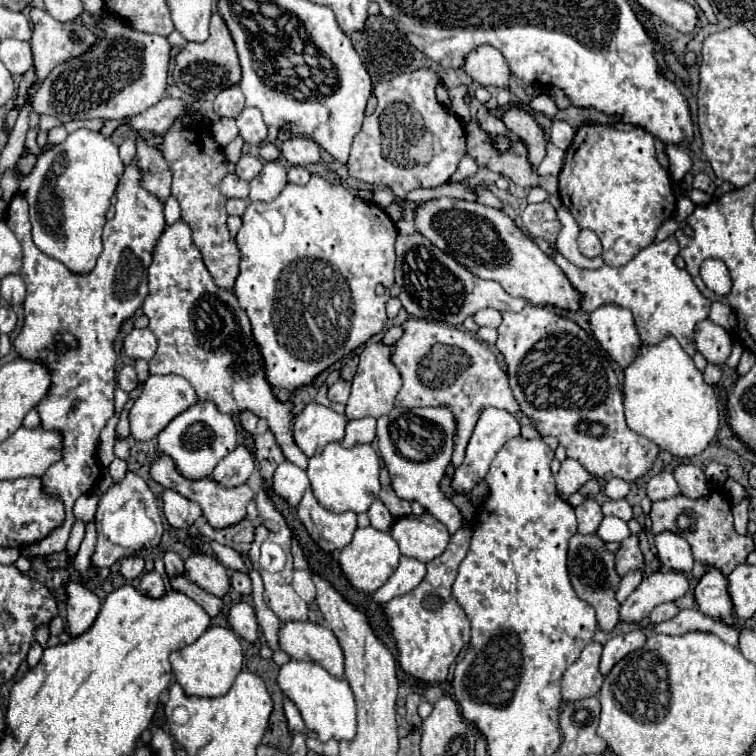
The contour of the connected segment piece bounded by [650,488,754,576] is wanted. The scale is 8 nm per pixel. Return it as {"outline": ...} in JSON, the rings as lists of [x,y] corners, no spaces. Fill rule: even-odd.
{"outline":[[[712,488],[708,496],[702,498],[688,498],[684,494],[652,502],[650,510],[650,520],[652,520],[652,534],[670,530],[682,536],[690,548],[692,554],[698,562],[706,566],[716,566],[720,568],[726,576],[742,562],[746,562],[748,554],[754,550],[754,542],[750,536],[740,536],[734,530],[734,518],[732,518],[732,502],[726,490],[722,488]]]}

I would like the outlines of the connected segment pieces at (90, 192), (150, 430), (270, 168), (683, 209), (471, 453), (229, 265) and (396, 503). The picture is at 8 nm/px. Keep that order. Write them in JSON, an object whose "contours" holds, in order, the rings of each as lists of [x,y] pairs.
{"contours":[[[[88,128],[72,132],[62,144],[38,156],[32,174],[20,180],[20,190],[30,204],[36,246],[76,274],[90,272],[102,252],[100,232],[106,224],[106,210],[110,208],[110,198],[122,170],[124,162],[112,138]]],[[[150,376],[142,386],[142,394],[136,398],[130,410],[130,432],[136,440],[154,440],[178,414],[198,402],[194,388],[182,376]]],[[[266,162],[260,174],[250,182],[250,200],[272,202],[286,186],[286,168],[282,162]]],[[[680,198],[678,200],[678,206],[676,206],[676,216],[674,218],[678,222],[684,222],[694,212],[694,208],[696,208],[696,204],[690,198]]],[[[486,408],[482,414],[480,414],[480,420],[474,428],[474,434],[468,442],[468,448],[466,448],[466,458],[462,462],[462,466],[454,472],[454,478],[452,478],[452,488],[456,492],[462,492],[462,494],[468,494],[480,480],[484,480],[488,468],[490,468],[490,462],[494,460],[496,452],[514,436],[520,434],[520,424],[518,420],[506,412],[506,410],[498,410],[498,408]]],[[[180,120],[166,132],[164,144],[160,146],[164,152],[166,162],[170,164],[174,182],[172,182],[172,194],[180,200],[182,208],[182,220],[190,224],[192,238],[196,246],[200,248],[204,256],[204,264],[214,276],[214,282],[220,288],[234,288],[234,282],[240,274],[240,250],[236,246],[236,240],[228,234],[226,228],[226,196],[220,192],[220,182],[228,174],[226,170],[226,156],[222,154],[220,146],[212,138],[208,130],[196,130],[196,128],[182,128]]],[[[386,468],[380,470],[380,484],[382,484],[382,492],[380,492],[380,500],[382,504],[392,512],[394,518],[404,518],[404,516],[410,516],[410,502],[406,500],[400,500],[394,492],[392,492],[392,486],[390,486],[390,474]]]]}

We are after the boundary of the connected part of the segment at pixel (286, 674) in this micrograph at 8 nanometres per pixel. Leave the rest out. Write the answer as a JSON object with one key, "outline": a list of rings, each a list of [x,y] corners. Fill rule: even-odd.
{"outline":[[[290,660],[280,668],[278,686],[282,694],[296,704],[308,730],[318,732],[320,742],[328,740],[352,740],[356,734],[356,704],[350,684],[344,678],[336,678],[326,672],[320,664]]]}

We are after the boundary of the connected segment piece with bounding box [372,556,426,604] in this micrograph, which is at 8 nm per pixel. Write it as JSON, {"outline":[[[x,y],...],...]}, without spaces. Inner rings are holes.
{"outline":[[[400,558],[400,566],[396,568],[396,572],[388,578],[388,582],[374,592],[374,600],[380,604],[390,602],[396,596],[408,594],[412,588],[416,588],[426,576],[426,564],[414,558]]]}

